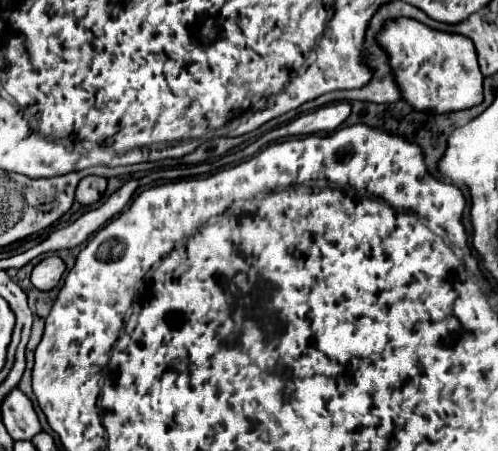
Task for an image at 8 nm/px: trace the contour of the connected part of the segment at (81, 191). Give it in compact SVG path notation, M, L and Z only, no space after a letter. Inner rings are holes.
M85 177L77 185L75 199L81 205L91 205L91 203L97 203L101 199L101 195L105 193L105 189L107 189L107 179L103 179L103 177Z

